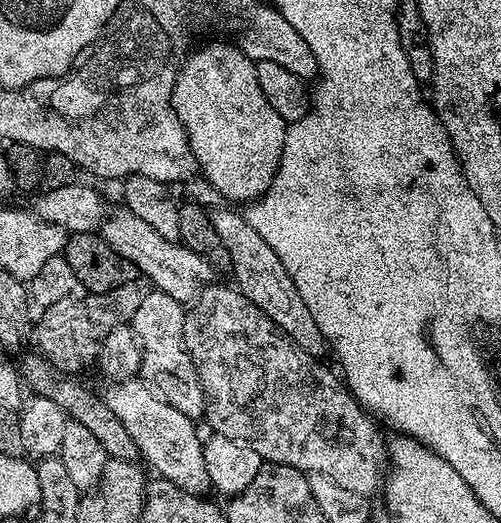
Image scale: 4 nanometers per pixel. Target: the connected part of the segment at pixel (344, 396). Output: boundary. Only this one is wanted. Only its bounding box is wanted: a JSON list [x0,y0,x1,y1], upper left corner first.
[183,283,387,498]

